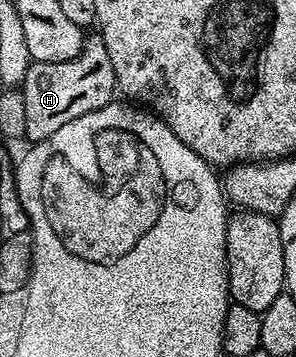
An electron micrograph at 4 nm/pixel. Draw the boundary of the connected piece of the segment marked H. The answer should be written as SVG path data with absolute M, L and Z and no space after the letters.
M88 36L82 51L73 59L65 59L65 63L34 62L25 75L21 92L25 99L25 137L31 143L49 139L53 131L65 127L72 119L112 104L111 96L116 96L117 86L103 38Z

